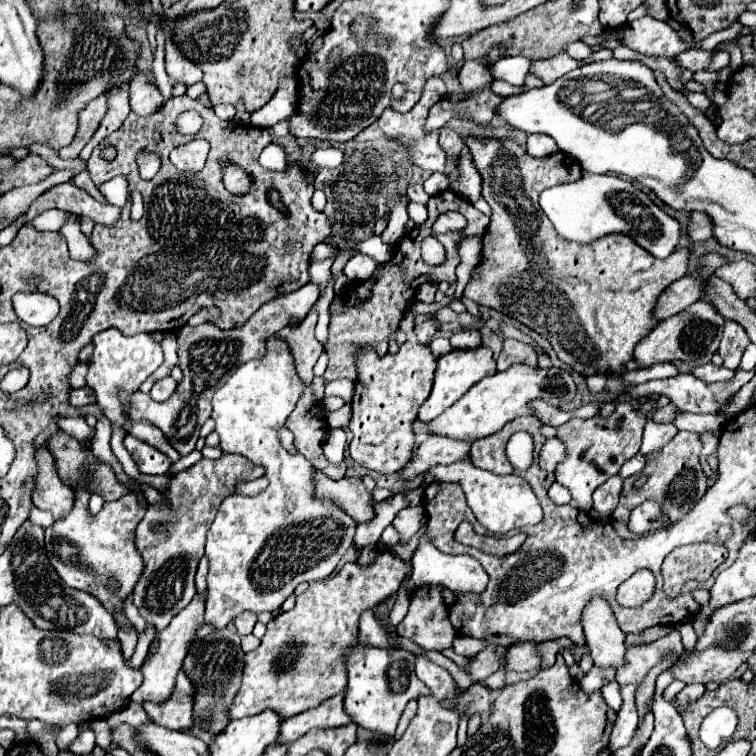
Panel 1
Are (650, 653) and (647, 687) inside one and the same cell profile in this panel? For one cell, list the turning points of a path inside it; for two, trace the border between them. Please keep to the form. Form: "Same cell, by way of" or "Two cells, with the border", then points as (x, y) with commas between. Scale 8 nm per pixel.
Two cells, with the border (637, 687), (645, 680), (649, 671), (662, 660), (665, 660), (667, 656), (675, 656), (678, 659)

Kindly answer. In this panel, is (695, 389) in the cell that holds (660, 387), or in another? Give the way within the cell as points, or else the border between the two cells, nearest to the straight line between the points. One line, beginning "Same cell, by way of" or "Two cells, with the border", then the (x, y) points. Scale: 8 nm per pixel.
Same cell, by way of (678, 386)

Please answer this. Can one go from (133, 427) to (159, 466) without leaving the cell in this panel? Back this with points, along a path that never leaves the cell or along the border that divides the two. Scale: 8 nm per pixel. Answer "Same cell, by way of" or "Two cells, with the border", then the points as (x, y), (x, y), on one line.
Two cells, with the border (125, 433), (129, 433), (131, 436), (154, 446), (163, 454), (166, 454), (172, 463)

